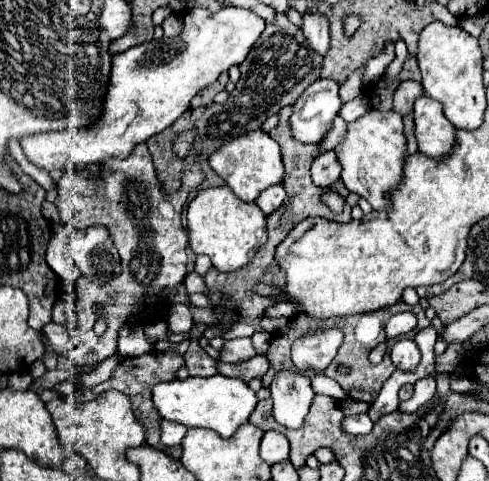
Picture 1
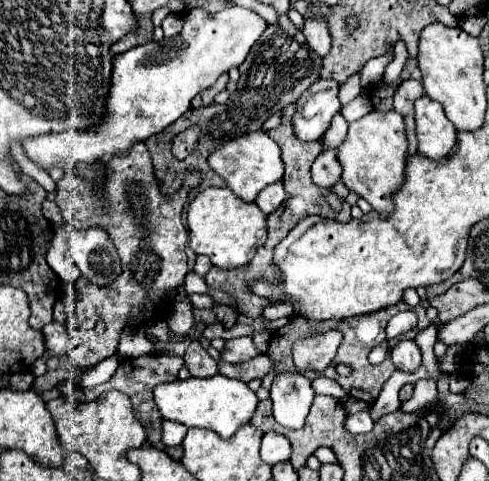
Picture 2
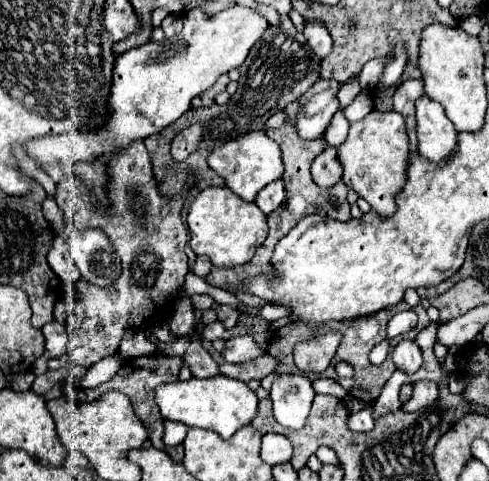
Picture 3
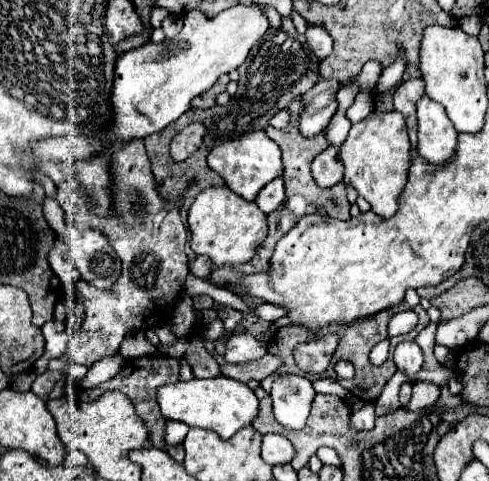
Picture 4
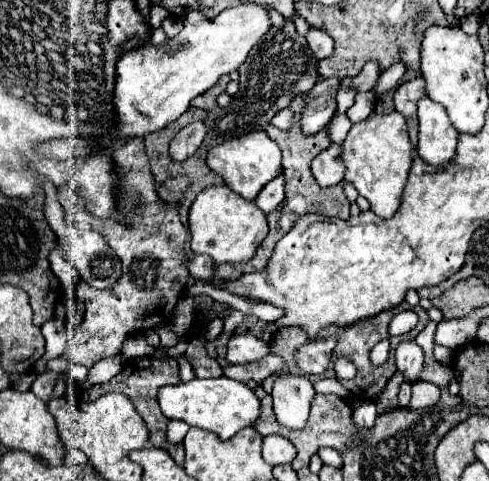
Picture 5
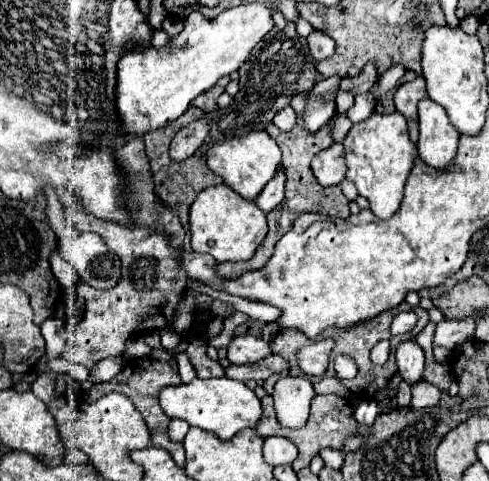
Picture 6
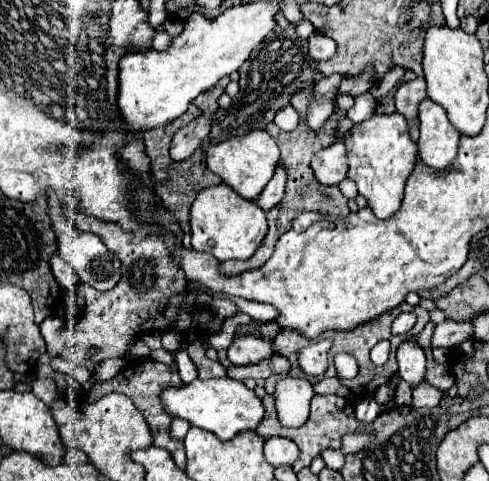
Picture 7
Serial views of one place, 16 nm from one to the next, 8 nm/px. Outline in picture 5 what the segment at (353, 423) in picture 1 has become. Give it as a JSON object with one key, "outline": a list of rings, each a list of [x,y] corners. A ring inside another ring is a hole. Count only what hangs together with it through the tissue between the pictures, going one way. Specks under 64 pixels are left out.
{"outline":[[[362,400],[362,404],[354,410],[352,414],[356,426],[374,426],[374,420],[376,420],[376,402],[374,400]]]}

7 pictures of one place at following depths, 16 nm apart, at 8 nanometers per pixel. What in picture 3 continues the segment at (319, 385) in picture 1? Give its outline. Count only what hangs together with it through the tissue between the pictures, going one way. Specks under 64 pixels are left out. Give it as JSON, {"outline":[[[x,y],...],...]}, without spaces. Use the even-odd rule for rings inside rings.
{"outline":[[[318,378],[312,382],[316,394],[332,394],[332,396],[338,396],[340,400],[344,400],[348,392],[332,378]]]}

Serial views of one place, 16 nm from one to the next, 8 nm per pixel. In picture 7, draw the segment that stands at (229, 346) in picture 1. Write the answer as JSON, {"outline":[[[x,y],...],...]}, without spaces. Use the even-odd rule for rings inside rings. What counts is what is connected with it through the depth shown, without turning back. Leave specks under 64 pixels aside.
{"outline":[[[252,334],[238,336],[232,346],[228,348],[228,360],[234,364],[258,364],[260,360],[266,360],[268,356],[274,356],[274,344],[272,340],[264,340]]]}

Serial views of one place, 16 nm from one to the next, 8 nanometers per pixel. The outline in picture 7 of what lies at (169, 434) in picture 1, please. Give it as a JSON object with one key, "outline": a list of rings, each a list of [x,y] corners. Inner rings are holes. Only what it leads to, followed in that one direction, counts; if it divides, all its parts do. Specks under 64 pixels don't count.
{"outline":[[[176,418],[176,420],[172,422],[172,426],[170,426],[170,434],[172,434],[172,438],[178,438],[178,440],[182,440],[182,438],[186,436],[188,430],[190,430],[188,420],[180,420],[180,418]]]}

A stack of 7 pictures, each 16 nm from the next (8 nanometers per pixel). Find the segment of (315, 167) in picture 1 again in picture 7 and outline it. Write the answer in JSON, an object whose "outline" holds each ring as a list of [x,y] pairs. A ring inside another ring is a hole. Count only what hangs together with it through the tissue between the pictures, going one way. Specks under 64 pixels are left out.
{"outline":[[[336,142],[328,148],[322,148],[312,158],[312,170],[320,184],[336,186],[346,178],[348,172],[348,152],[342,142]]]}

